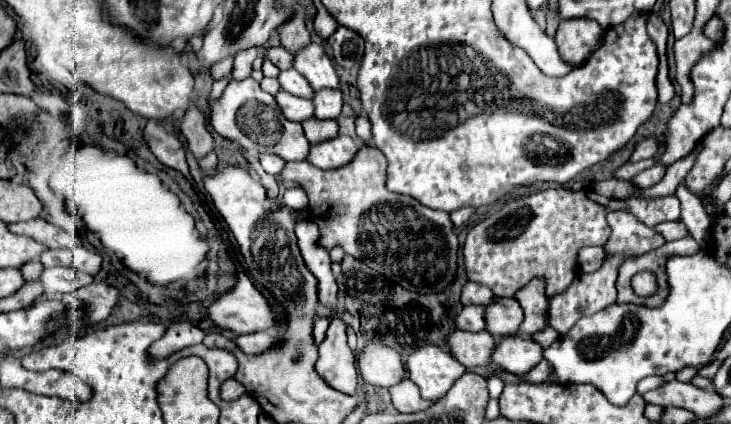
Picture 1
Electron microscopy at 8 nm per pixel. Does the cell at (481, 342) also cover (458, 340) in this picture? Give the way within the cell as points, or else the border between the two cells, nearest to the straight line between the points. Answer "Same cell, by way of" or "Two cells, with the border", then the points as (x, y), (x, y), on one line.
Same cell, by way of (470, 339)

